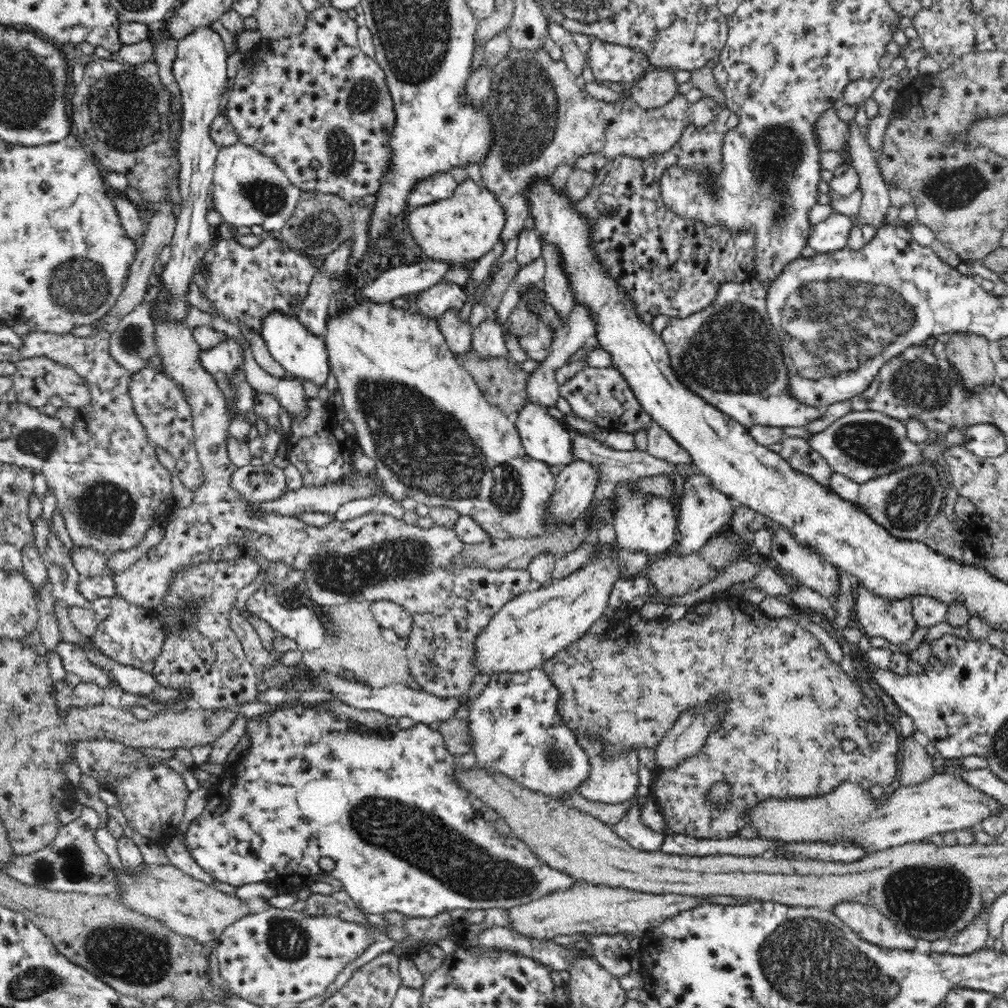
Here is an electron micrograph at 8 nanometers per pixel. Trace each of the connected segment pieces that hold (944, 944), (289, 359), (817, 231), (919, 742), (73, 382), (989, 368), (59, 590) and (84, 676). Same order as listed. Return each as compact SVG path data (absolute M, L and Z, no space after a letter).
M984 912L954 937L932 942L931 952L954 956L968 956L979 952L989 946L988 924L989 914Z
M272 311L263 320L261 337L264 339L272 358L279 362L286 371L294 377L309 380L318 385L319 389L325 386L330 363L324 338L308 331L306 327L302 326L302 321L298 320L296 316Z
M833 212L812 227L807 245L817 253L829 253L847 246L848 235L855 225L848 215Z
M917 732L917 737L912 738L910 734L903 740L902 752L898 763L900 768L900 787L912 786L924 780L930 779L934 775L934 764L926 753L925 740Z
M45 356L21 358L15 365L16 372L12 375L12 390L16 393L18 403L42 410L56 394L60 396L66 406L76 410L86 407L91 402L91 391L86 385L86 381L76 371L51 358Z
M969 332L949 334L945 346L946 358L957 370L966 391L974 391L977 386L988 386L994 382L994 364L988 355L989 340L985 336Z
M42 514L32 524L36 533L36 546L46 565L55 598L64 600L70 607L92 608L91 603L77 589L82 578L60 538L50 531L48 520Z
M62 641L56 645L54 651L62 659L64 669L72 674L77 674L82 683L96 684L102 690L113 686L113 678L110 673L102 667L92 664L82 647Z

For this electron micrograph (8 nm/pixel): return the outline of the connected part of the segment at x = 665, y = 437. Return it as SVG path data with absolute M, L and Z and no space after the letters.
M652 422L647 430L647 452L659 460L666 460L675 466L692 464L690 454L674 441L662 426Z

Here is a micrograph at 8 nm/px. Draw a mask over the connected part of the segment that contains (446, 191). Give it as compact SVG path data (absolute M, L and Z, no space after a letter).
M438 172L434 176L418 180L408 194L409 205L414 208L430 205L440 200L447 200L454 194L456 181L448 172Z

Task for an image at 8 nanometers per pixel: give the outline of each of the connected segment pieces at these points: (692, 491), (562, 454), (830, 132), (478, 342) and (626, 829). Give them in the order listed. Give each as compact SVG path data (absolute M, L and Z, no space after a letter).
M701 474L692 475L685 480L679 497L680 517L676 529L678 540L672 549L676 556L689 555L700 550L712 537L729 527L737 505L724 493L714 489L710 484L710 479Z
M527 403L513 416L528 456L546 465L572 464L570 432L538 404Z
M834 107L828 109L815 124L817 147L821 152L840 151L847 144L849 122L842 121Z
M487 318L473 328L472 351L480 359L500 358L512 359L503 339L503 330L500 324Z
M632 805L612 829L630 846L643 851L658 851L665 839L664 832L656 832L642 824L640 809L636 805Z

